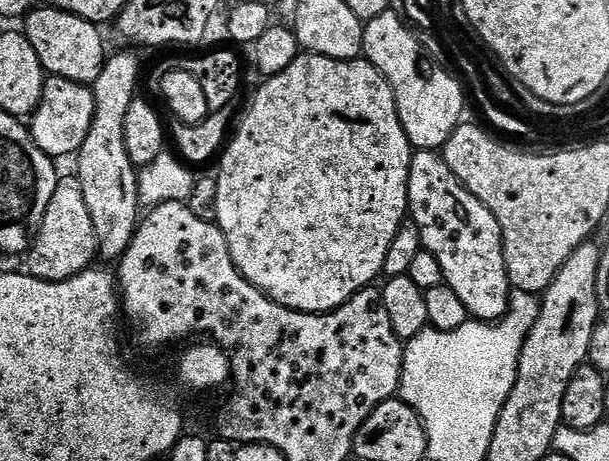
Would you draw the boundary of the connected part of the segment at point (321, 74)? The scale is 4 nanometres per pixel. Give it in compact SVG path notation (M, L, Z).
M302 54L295 58L295 62L291 62L291 66L287 66L287 70L283 70L283 74L275 74L268 77L264 81L265 85L258 90L253 96L253 101L249 104L249 109L245 112L245 117L241 120L241 125L236 125L235 131L232 133L231 139L226 143L223 151L220 153L221 169L217 172L217 197L213 200L213 208L217 211L215 215L215 223L221 229L221 233L225 235L225 241L229 247L231 258L235 262L235 266L247 278L247 282L251 282L258 288L264 296L274 300L276 304L282 304L284 308L290 308L296 312L334 312L339 306L343 306L357 292L362 292L364 288L370 287L374 283L376 276L380 277L384 270L384 262L387 260L387 252L391 248L392 242L395 240L396 232L399 231L401 225L409 216L409 163L413 161L414 147L409 143L409 135L403 130L401 119L397 113L395 106L395 94L391 90L391 86L383 78L383 74L374 64L369 63L364 58L356 60L336 60L335 58L327 58L326 56L314 56L312 54Z

